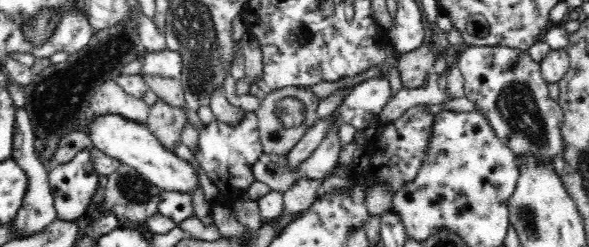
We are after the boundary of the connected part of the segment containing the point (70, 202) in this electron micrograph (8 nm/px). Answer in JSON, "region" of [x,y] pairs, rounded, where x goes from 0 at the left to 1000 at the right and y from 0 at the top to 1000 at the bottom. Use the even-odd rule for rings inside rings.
{"region":[[[149,603],[131,619],[121,652],[92,664],[81,696],[97,887],[127,899],[151,862],[154,806],[165,773],[165,700]]]}

